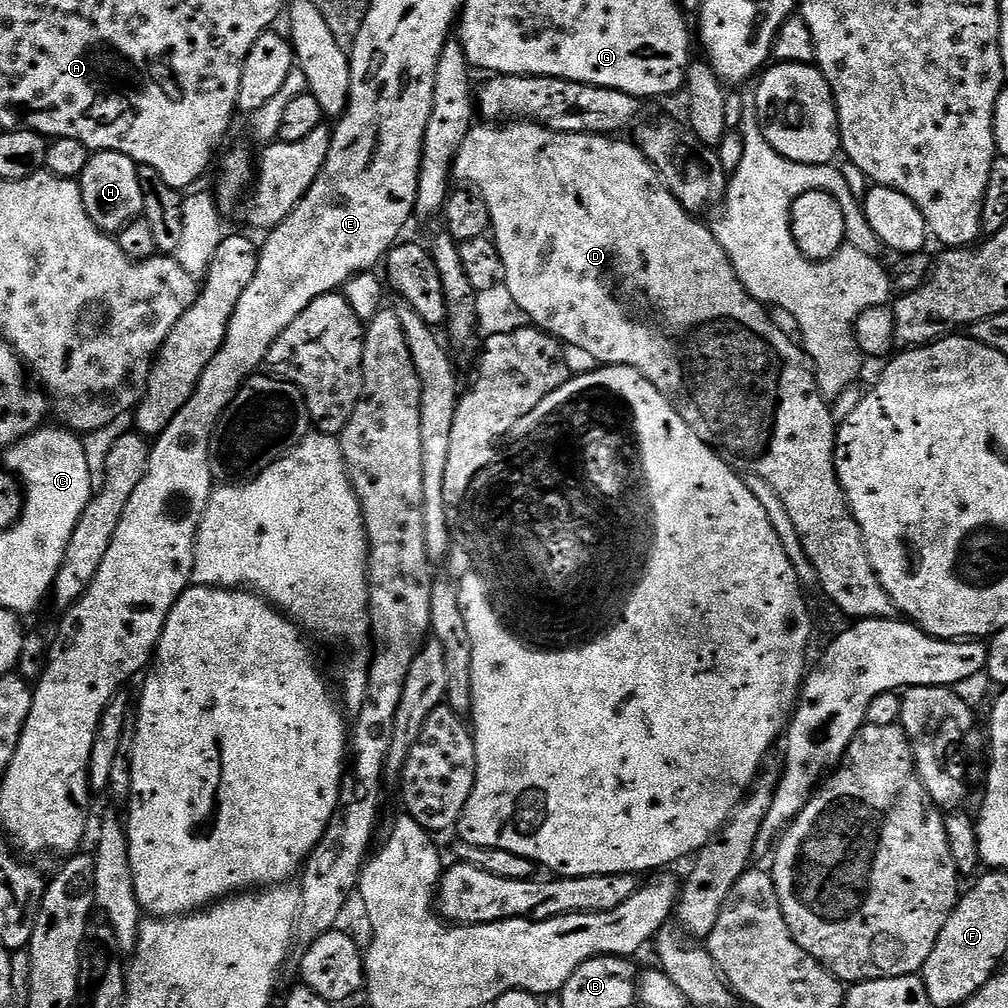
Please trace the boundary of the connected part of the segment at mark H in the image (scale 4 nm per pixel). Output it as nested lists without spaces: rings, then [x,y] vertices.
[[[96,152],[89,155],[86,170],[78,177],[82,206],[90,214],[90,222],[103,232],[121,232],[130,221],[137,219],[144,211],[142,186],[138,182],[138,165],[126,154],[117,152]]]

